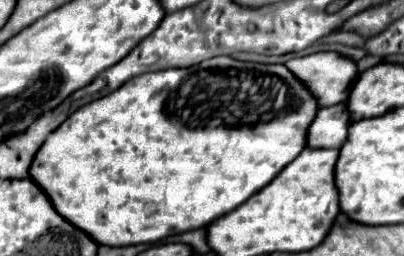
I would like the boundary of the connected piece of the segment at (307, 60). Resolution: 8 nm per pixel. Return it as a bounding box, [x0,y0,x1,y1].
[285,52,357,108]

